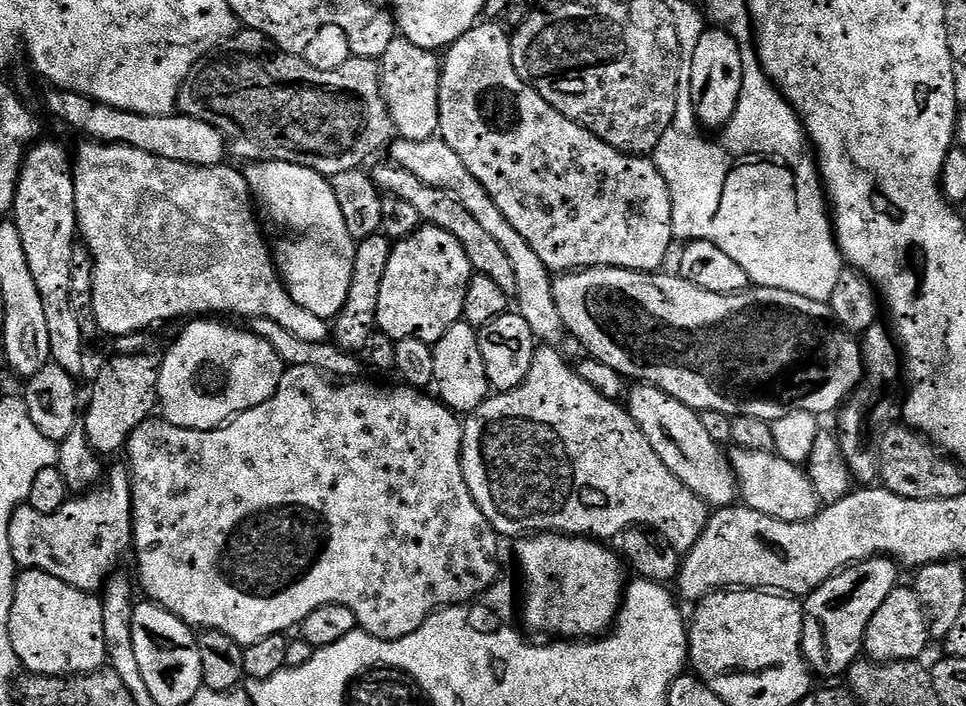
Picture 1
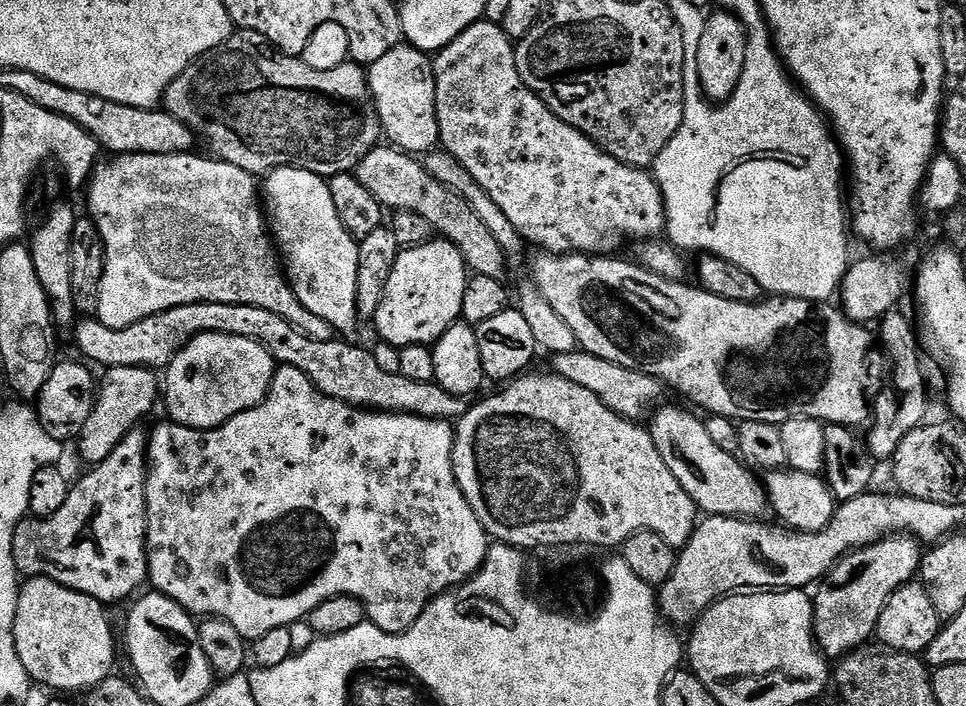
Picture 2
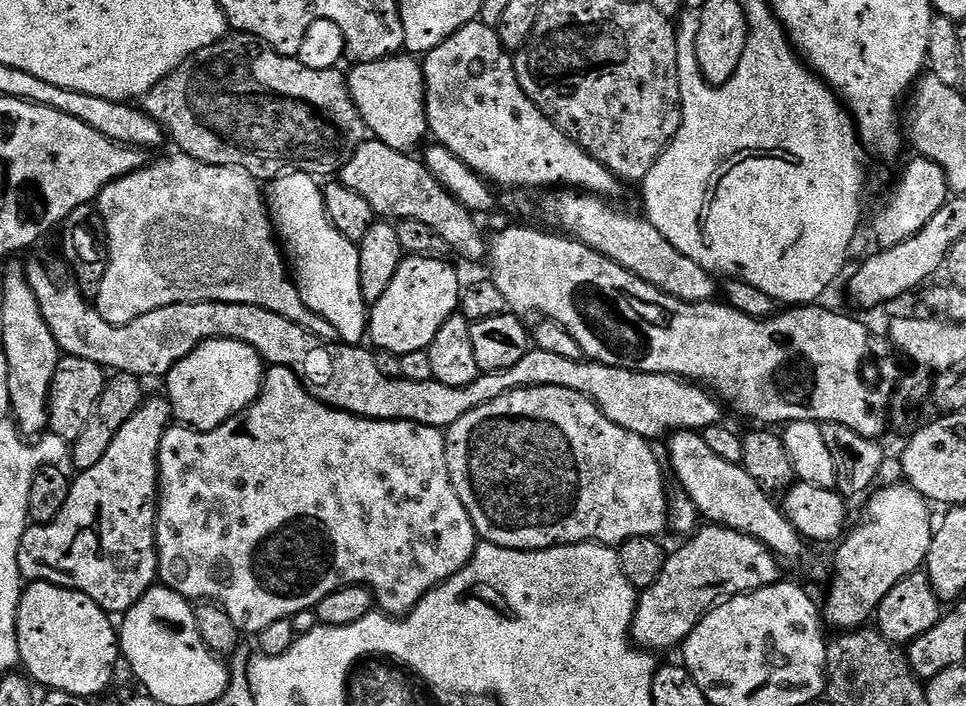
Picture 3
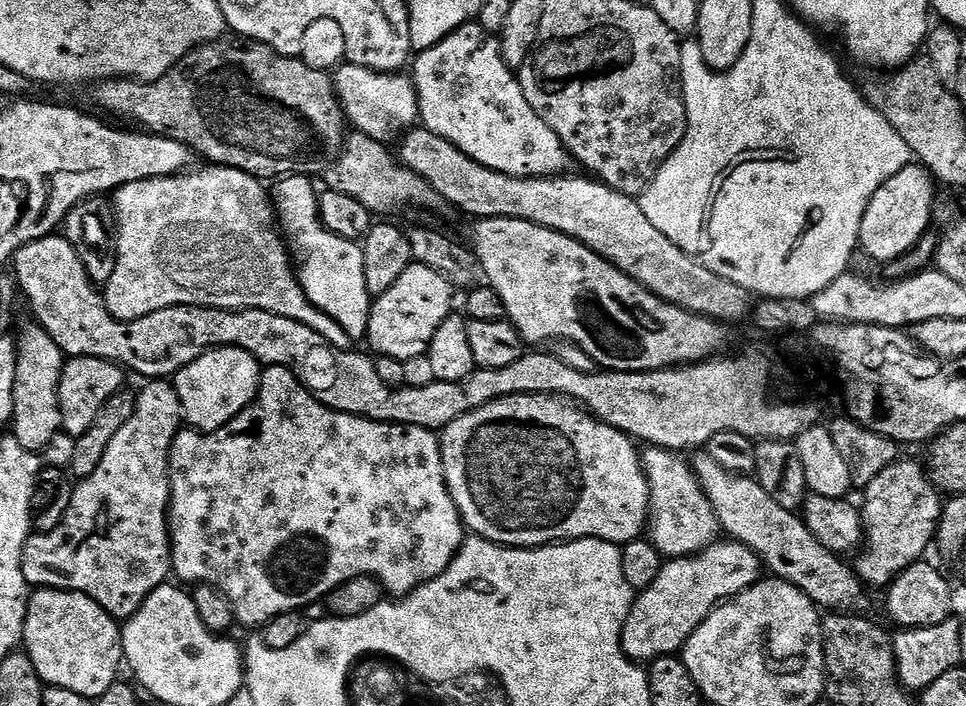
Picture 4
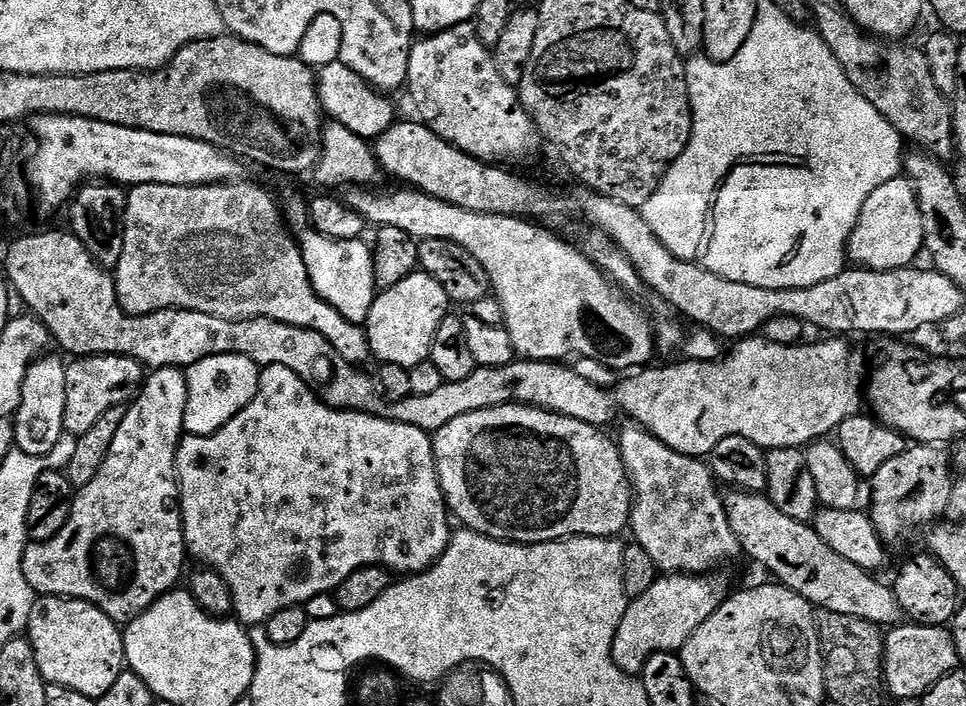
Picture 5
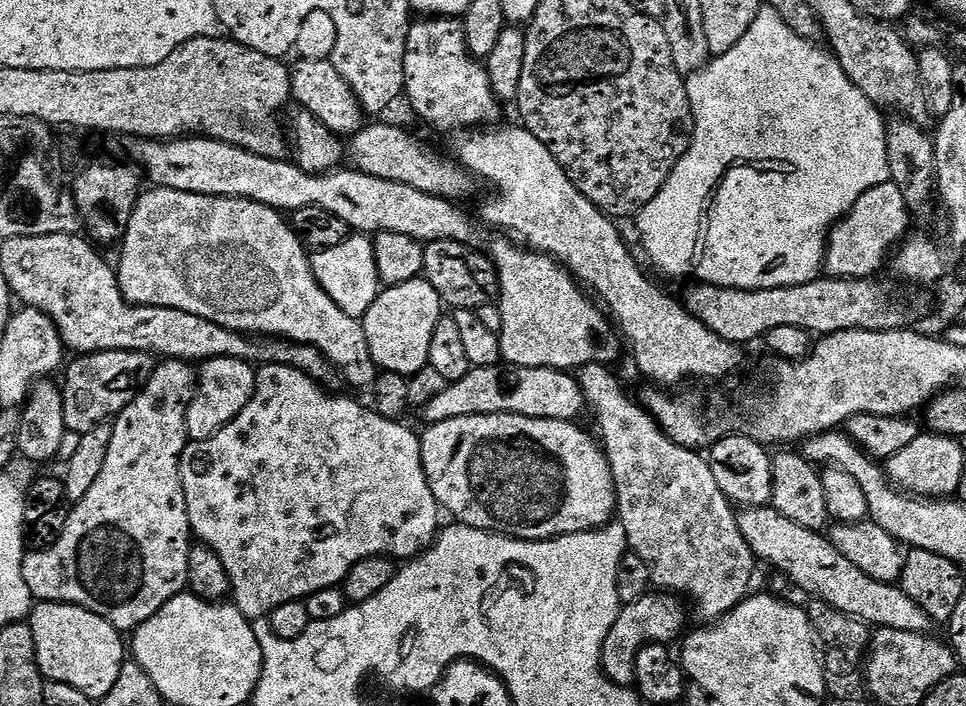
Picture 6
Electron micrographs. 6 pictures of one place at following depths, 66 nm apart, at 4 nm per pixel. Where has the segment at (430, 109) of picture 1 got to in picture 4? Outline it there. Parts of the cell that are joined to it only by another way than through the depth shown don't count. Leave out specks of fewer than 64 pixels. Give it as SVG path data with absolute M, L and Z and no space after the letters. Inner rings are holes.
M345 62L335 69L334 83L345 121L355 131L370 138L381 142L392 142L392 139L395 141L419 121L420 107L416 87L407 75L374 72L369 68Z

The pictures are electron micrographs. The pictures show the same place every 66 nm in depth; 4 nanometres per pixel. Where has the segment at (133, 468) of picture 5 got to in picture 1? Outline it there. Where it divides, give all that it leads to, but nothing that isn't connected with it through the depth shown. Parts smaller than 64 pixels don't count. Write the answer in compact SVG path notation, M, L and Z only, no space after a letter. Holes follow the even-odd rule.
M109 467L106 482L92 489L83 498L69 498L54 514L38 514L38 510L21 506L10 518L10 550L17 569L42 570L54 574L62 582L83 592L99 593L108 577L117 571L120 559L132 548L132 478L127 467Z

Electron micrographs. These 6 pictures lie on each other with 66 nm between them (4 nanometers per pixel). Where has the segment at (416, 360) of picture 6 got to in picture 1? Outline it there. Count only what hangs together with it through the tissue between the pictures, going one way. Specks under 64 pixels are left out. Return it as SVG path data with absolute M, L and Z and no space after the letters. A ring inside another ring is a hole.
M431 226L417 228L414 234L404 240L395 241L392 245L386 278L382 278L382 290L378 294L377 329L395 341L418 338L427 344L437 344L446 330L450 330L450 326L461 323L466 292L473 275L470 258L466 258L466 250L462 250L462 242L458 242L454 234L446 234L446 230Z

